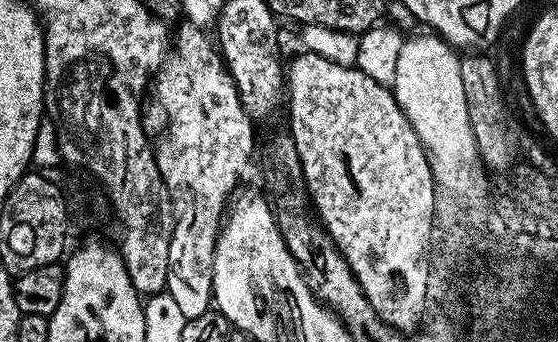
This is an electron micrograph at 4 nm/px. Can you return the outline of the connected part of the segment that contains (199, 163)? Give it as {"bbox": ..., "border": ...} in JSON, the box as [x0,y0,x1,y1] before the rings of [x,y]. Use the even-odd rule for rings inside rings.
{"bbox":[142,20,255,319],"border":[[[187,20],[178,28],[178,35],[175,33],[172,38],[172,53],[153,75],[152,89],[144,102],[142,127],[151,139],[159,138],[162,141],[154,146],[154,159],[158,161],[166,193],[174,203],[174,231],[172,244],[168,244],[170,275],[166,277],[165,293],[170,294],[172,300],[176,300],[180,312],[184,312],[188,319],[204,316],[204,312],[211,309],[214,297],[212,272],[216,244],[228,203],[239,185],[238,177],[245,172],[246,165],[254,154],[255,123],[242,107],[238,90],[234,87],[234,77],[227,70],[215,39],[211,35],[209,38],[203,27],[194,26]]]}

